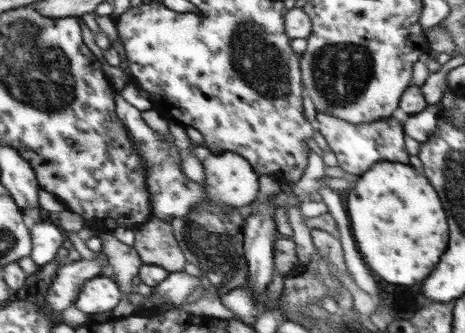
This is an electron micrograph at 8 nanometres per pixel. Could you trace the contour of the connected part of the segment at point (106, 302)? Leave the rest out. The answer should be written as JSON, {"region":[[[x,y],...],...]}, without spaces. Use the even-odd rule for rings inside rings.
{"region":[[[100,274],[86,280],[73,305],[89,316],[109,314],[109,310],[113,311],[119,304],[121,292],[122,290],[117,288],[117,284],[111,278],[105,278],[105,274]]]}

